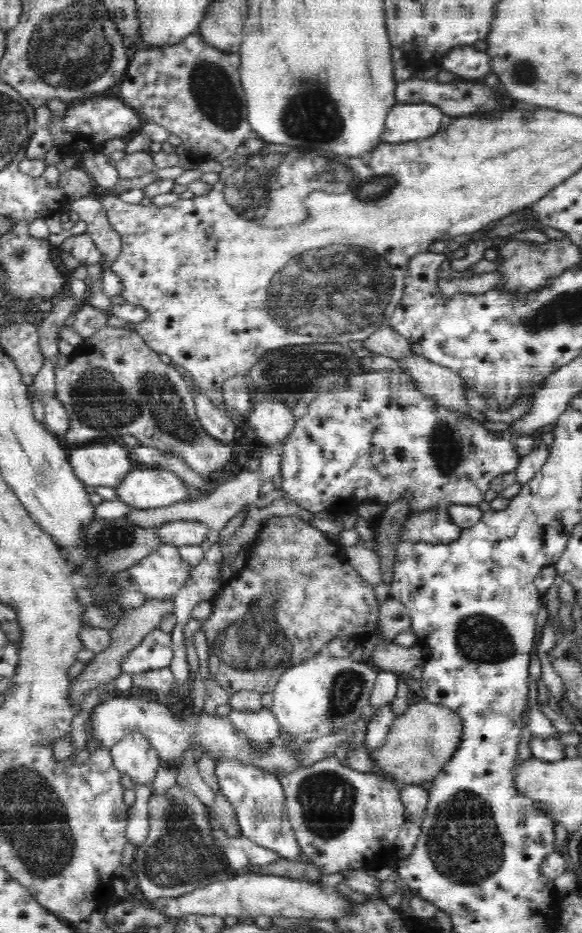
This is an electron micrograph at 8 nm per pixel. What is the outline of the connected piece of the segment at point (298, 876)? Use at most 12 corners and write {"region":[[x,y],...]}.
{"region":[[279,858],[272,866],[247,866],[249,874],[316,883],[322,873],[311,863]]}

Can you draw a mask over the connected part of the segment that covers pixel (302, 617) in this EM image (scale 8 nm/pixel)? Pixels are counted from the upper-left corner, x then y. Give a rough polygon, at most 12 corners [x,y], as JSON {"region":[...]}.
{"region":[[272,516],[210,600],[208,636],[272,592],[292,662],[230,672],[229,695],[272,693],[333,638],[378,626],[374,586],[298,516]]}

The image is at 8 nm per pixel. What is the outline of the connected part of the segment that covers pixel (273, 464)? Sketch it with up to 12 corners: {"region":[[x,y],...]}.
{"region":[[282,448],[262,452],[258,470],[240,472],[212,493],[126,518],[139,528],[196,520],[215,534],[258,498],[282,468]]}

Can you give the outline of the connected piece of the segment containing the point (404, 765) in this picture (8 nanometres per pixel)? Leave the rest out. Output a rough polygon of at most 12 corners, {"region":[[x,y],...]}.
{"region":[[422,700],[391,724],[374,762],[432,781],[460,746],[458,713]]}

